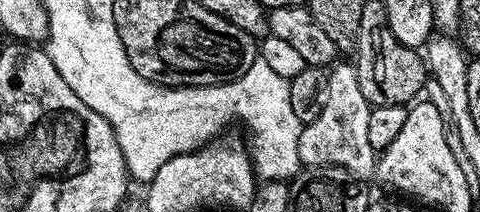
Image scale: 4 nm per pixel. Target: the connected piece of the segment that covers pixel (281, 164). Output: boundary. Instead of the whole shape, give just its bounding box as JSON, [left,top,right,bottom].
[61,29,303,185]

